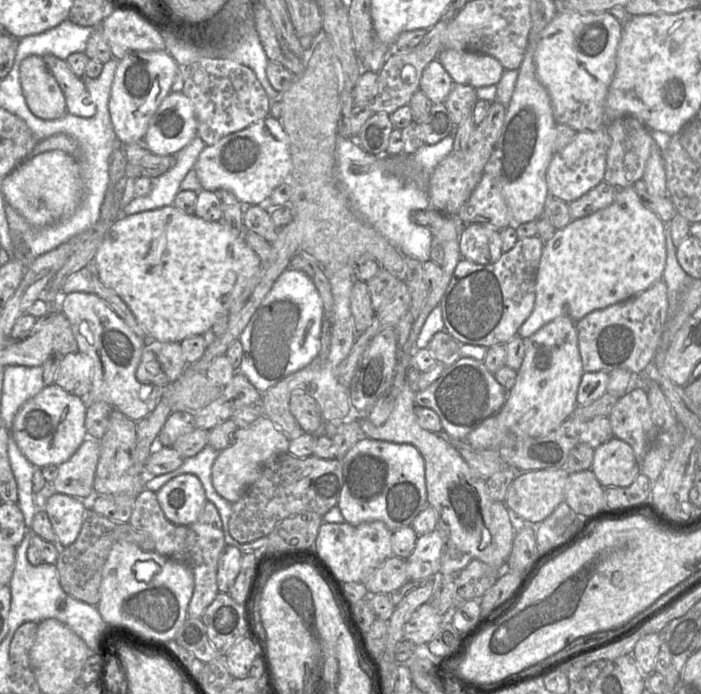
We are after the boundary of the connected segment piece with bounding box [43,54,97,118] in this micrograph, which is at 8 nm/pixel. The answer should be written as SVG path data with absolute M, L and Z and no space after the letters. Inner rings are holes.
M52 54L43 56L43 60L64 94L67 112L84 118L94 116L97 112L96 104L85 86L83 77L76 76L66 60Z

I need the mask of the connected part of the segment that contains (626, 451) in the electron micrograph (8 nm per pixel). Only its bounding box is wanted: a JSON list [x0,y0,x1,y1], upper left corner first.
[590,437,640,488]

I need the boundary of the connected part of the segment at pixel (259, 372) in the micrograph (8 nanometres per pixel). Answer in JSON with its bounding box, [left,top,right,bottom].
[237,268,323,394]

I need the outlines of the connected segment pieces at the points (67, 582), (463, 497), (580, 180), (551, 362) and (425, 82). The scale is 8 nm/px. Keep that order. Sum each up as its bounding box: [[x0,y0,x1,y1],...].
[[56,509,155,606],[332,382,516,575],[546,128,611,203],[465,317,584,449],[420,59,453,104]]

